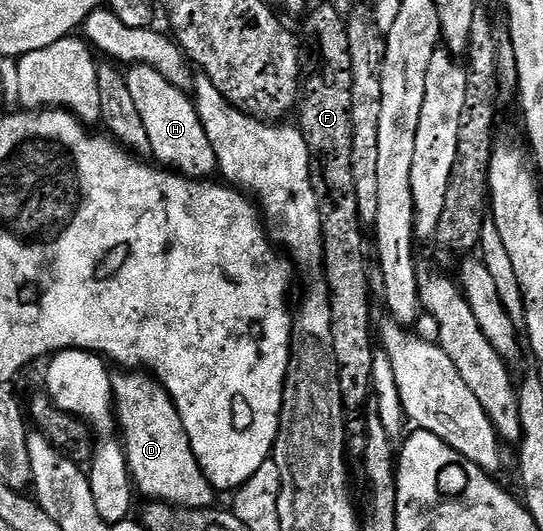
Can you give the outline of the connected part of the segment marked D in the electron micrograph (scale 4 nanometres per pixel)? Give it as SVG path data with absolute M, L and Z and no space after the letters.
M122 371L122 374L113 378L114 408L116 421L120 426L121 436L124 438L126 450L126 466L130 469L130 476L137 492L142 493L154 503L176 505L184 509L208 509L215 504L216 490L210 484L196 455L192 451L192 443L184 429L184 423L178 409L174 406L173 399L168 391L149 372L146 371Z

